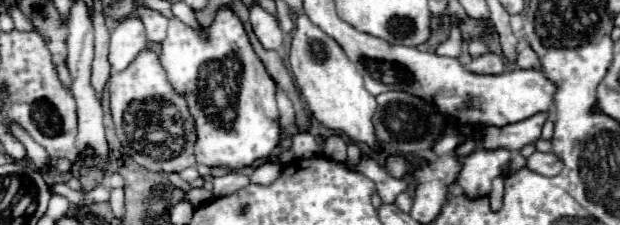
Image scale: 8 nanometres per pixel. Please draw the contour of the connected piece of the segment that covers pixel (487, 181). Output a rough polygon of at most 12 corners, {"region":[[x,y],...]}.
{"region":[[476,151],[456,183],[466,197],[488,197],[510,151]]}

